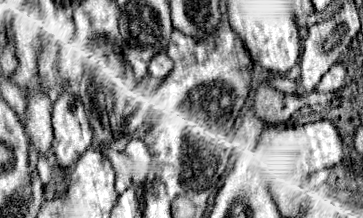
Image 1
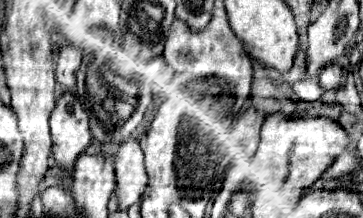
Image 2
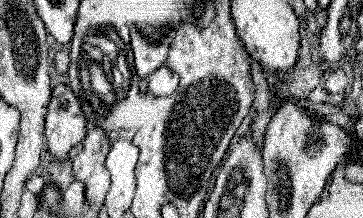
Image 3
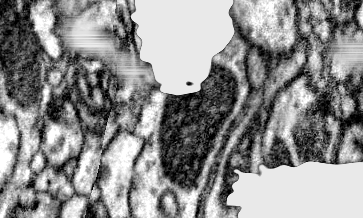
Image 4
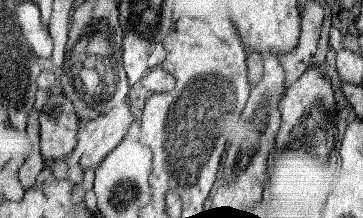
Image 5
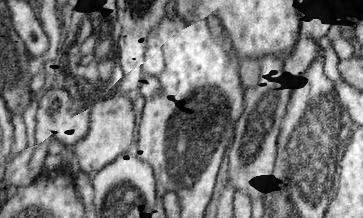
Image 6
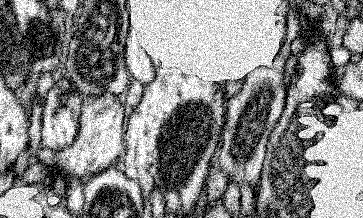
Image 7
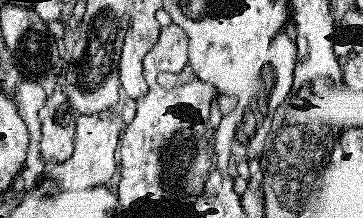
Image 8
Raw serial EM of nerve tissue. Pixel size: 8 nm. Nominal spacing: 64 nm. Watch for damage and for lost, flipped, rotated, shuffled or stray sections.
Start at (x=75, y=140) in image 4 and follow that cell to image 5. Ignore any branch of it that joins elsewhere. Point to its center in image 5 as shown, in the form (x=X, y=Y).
(x=58, y=121)

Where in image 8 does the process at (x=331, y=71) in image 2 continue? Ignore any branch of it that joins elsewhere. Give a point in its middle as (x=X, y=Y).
(x=360, y=71)

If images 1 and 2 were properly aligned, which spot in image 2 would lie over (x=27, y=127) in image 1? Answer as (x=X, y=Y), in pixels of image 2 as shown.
(x=27, y=129)

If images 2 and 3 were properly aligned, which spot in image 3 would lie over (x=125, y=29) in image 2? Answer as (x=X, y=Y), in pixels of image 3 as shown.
(x=131, y=34)

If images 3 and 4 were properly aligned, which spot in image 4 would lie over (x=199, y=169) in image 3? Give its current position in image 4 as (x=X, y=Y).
(x=201, y=156)

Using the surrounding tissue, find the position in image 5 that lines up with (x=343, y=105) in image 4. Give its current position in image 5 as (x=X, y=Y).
(x=348, y=107)

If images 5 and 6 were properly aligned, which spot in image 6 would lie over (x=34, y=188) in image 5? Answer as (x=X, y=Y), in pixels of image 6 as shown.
(x=50, y=172)

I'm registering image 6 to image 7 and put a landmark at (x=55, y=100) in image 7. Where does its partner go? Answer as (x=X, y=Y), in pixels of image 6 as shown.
(x=46, y=105)

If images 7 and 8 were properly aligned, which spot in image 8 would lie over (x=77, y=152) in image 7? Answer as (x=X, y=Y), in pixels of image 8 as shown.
(x=75, y=166)

